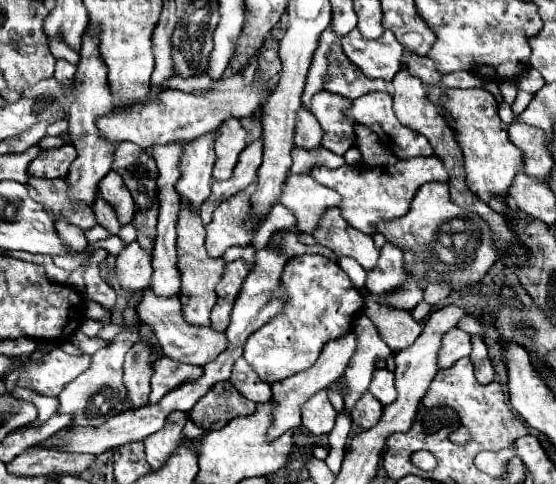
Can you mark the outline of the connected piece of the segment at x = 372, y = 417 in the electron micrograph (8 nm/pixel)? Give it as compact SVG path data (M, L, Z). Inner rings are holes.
M366 392L352 408L352 422L364 430L372 428L374 424L378 424L380 416L382 416L382 404L378 404L378 400L374 400L374 396L370 396L370 392Z

